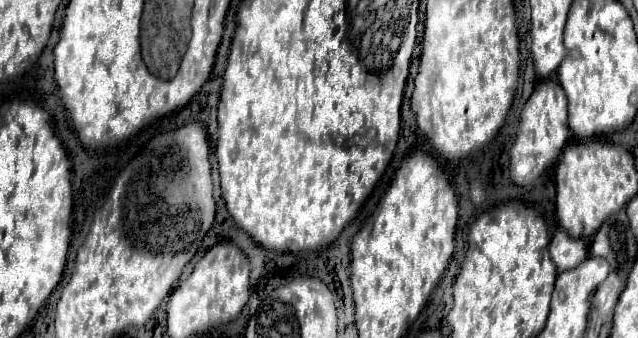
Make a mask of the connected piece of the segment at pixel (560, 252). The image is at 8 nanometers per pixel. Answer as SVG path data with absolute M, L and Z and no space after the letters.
M563 229L555 231L551 243L549 243L551 259L557 265L557 271L565 271L571 267L577 267L589 253L589 245L585 239L569 237Z

